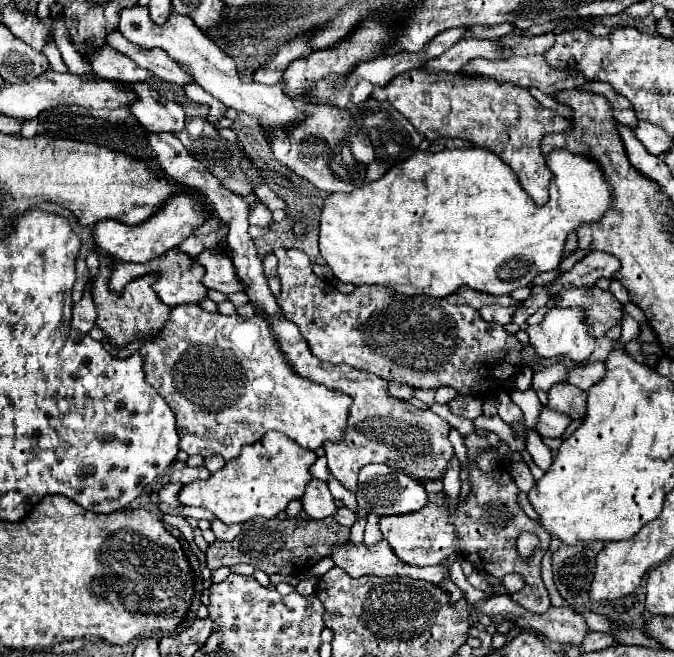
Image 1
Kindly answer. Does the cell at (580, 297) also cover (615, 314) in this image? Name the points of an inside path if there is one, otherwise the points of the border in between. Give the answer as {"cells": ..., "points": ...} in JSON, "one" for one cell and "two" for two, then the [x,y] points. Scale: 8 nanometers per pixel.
{"cells":"one","points":[[602,308]]}

